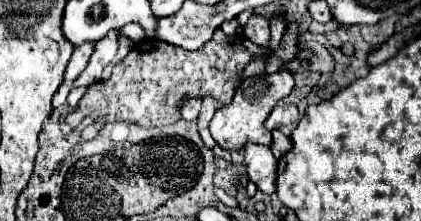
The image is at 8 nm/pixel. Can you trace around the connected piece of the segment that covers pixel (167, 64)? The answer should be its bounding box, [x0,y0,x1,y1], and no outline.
[66,28,254,128]

